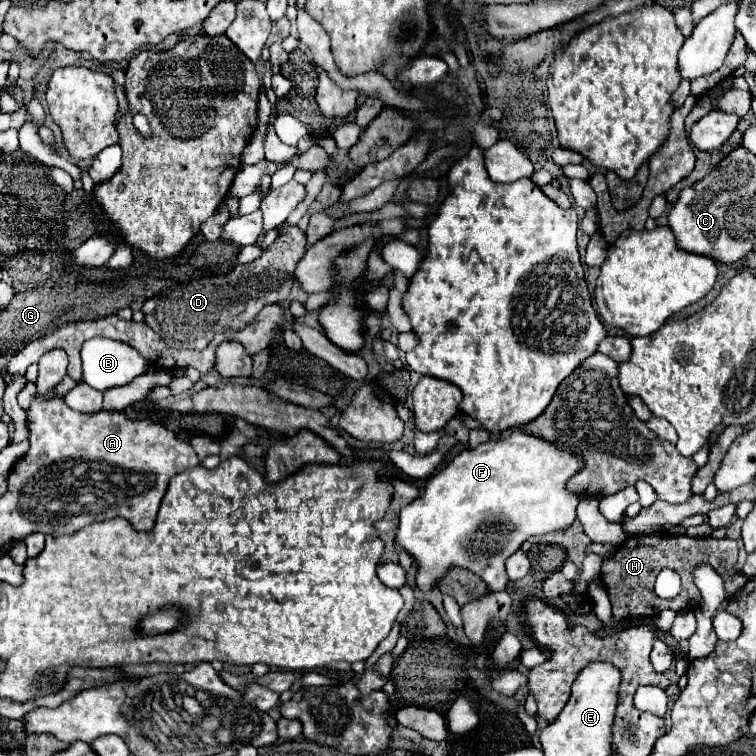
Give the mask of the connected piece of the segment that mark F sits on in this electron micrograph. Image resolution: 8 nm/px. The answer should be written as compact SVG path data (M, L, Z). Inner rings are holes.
M514 432L508 440L488 440L486 444L480 444L478 448L474 450L464 450L462 454L458 454L442 472L434 474L428 478L426 482L426 490L420 498L416 498L412 504L408 504L402 512L400 512L400 526L398 526L398 532L396 532L396 544L400 548L404 548L406 552L410 552L416 560L418 560L418 576L416 576L416 584L420 590L430 590L434 584L438 584L438 580L444 576L444 572L452 566L462 566L462 568L468 568L472 570L474 574L478 574L482 580L486 580L486 586L492 590L492 592L500 592L500 590L506 590L508 586L508 576L506 576L506 570L504 570L504 562L508 556L512 556L526 538L534 536L534 534L544 534L544 532L552 532L552 530L562 530L562 528L568 528L574 518L576 518L576 506L580 502L580 496L576 494L570 494L566 492L566 480L578 472L582 468L582 462L578 458L574 458L570 452L542 440L542 438L536 438L536 436L528 436L528 434L522 434L522 432ZM492 528L496 528L496 534L504 536L504 538L492 538Z

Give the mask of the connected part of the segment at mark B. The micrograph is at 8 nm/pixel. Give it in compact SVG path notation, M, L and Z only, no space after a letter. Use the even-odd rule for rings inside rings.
M90 338L82 346L82 370L82 380L88 386L106 390L132 382L148 370L148 362L124 342Z

